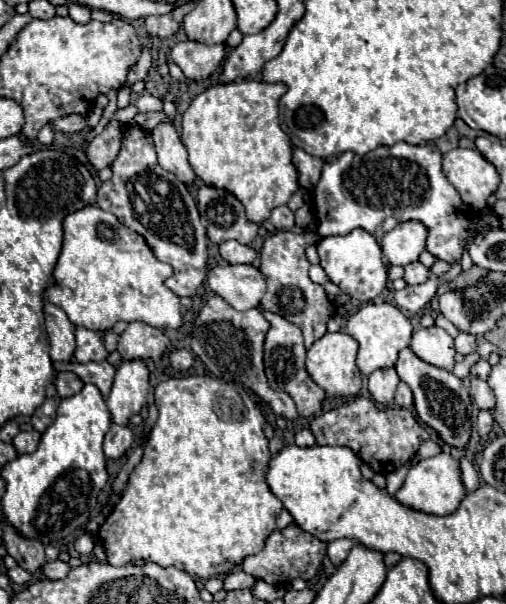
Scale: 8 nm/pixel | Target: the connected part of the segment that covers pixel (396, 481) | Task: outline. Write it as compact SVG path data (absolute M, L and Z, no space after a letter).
M406 463L406 465L402 465L400 469L396 469L396 471L392 471L390 475L386 475L386 487L388 487L388 493L390 493L390 495L394 495L394 493L402 487L408 469L410 469L410 463Z

